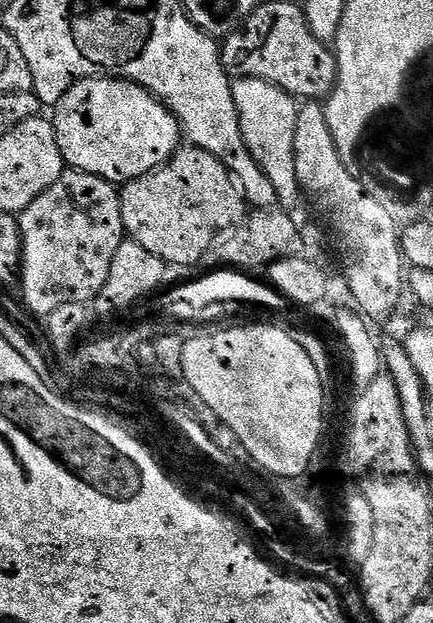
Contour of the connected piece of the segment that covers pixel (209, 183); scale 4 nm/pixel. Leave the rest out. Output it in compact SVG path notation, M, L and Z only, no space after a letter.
M193 145L183 146L151 175L125 184L120 194L120 213L124 217L127 236L144 245L148 253L156 253L156 257L163 259L171 268L196 266L209 251L211 254L219 236L237 227L248 214L246 194L238 186L238 180L215 155Z

